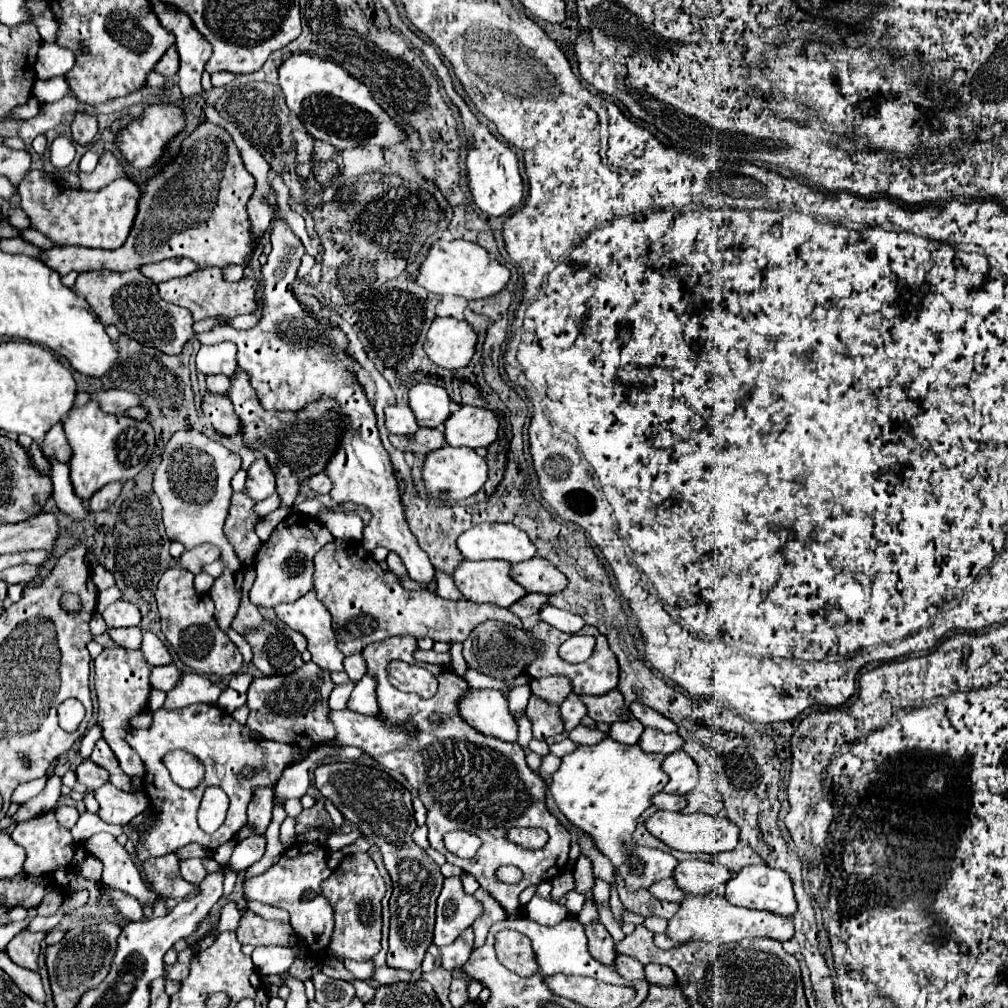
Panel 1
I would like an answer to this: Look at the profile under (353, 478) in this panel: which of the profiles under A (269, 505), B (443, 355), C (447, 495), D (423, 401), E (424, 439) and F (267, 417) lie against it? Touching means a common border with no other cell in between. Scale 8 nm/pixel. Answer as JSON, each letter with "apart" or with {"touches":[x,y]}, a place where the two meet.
{"A":"apart","B":"apart","C":"apart","D":"apart","E":"apart","F":{"touches":[300,410]}}

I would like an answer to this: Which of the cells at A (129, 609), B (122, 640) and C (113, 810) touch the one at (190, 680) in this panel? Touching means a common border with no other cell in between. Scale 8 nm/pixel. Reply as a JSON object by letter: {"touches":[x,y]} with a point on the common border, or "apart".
{"A":"apart","B":"apart","C":"apart"}

